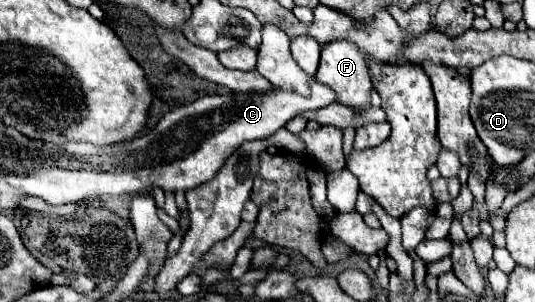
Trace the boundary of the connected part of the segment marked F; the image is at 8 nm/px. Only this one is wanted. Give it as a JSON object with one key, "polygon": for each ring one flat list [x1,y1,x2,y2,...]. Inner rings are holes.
{"polygon":[[331,42,327,46,321,48,321,62,319,62,319,70,317,70,317,80,321,84,327,84,329,88,333,88,337,92,337,100,339,104,351,106,351,108,363,108,365,104,371,102,369,92,373,88,371,82,371,70,369,64,375,58,369,56,365,50,359,50,359,46,351,44,351,42]]}

